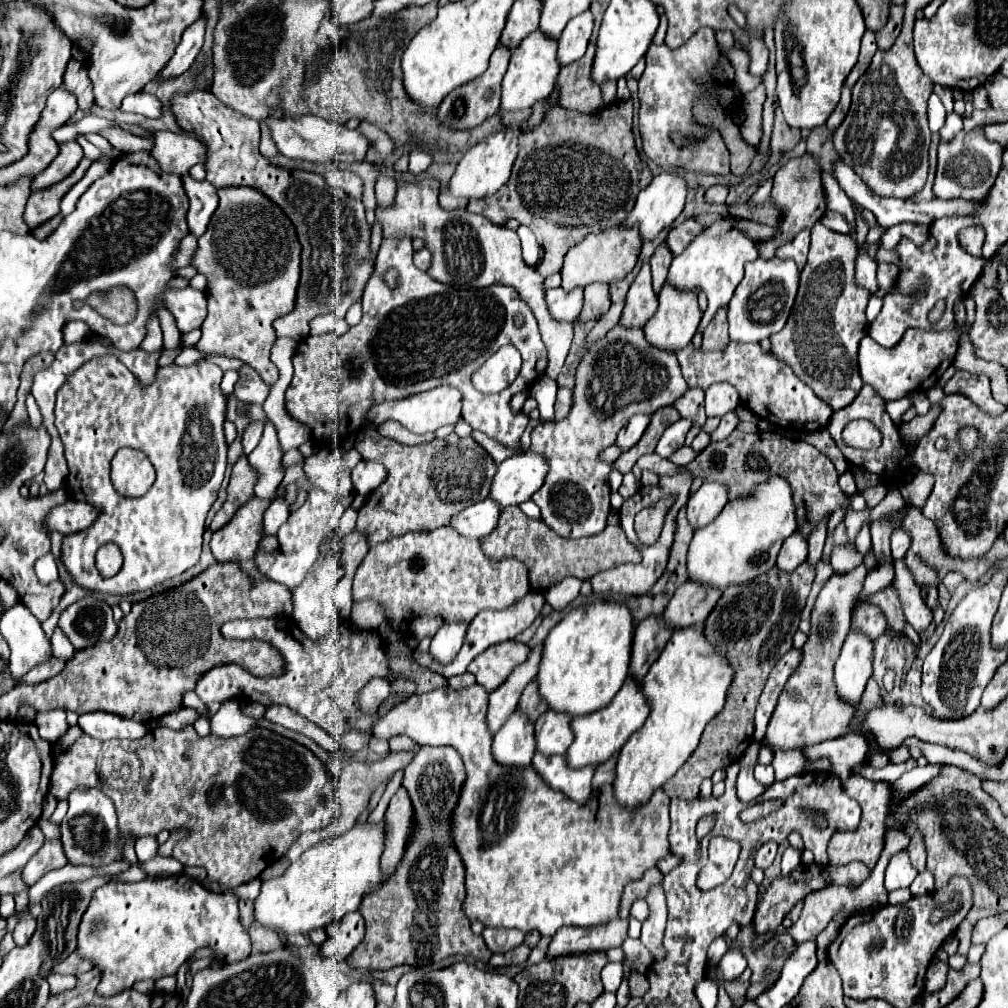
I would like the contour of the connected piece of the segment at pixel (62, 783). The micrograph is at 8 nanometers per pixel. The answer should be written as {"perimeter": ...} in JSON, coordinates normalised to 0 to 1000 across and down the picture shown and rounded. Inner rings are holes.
{"perimeter":[[[81,728],[81,732],[75,734],[63,748],[56,750],[56,754],[54,754],[54,766],[52,766],[52,774],[50,774],[50,788],[56,790],[56,792],[65,792],[67,786],[69,786],[71,782],[77,782],[77,780],[89,780],[89,782],[91,782],[91,780],[97,780],[97,782],[99,782],[99,772],[97,772],[95,756],[101,754],[101,740],[103,740],[103,736],[109,736],[109,734],[100,736],[93,734],[91,730]]]}

